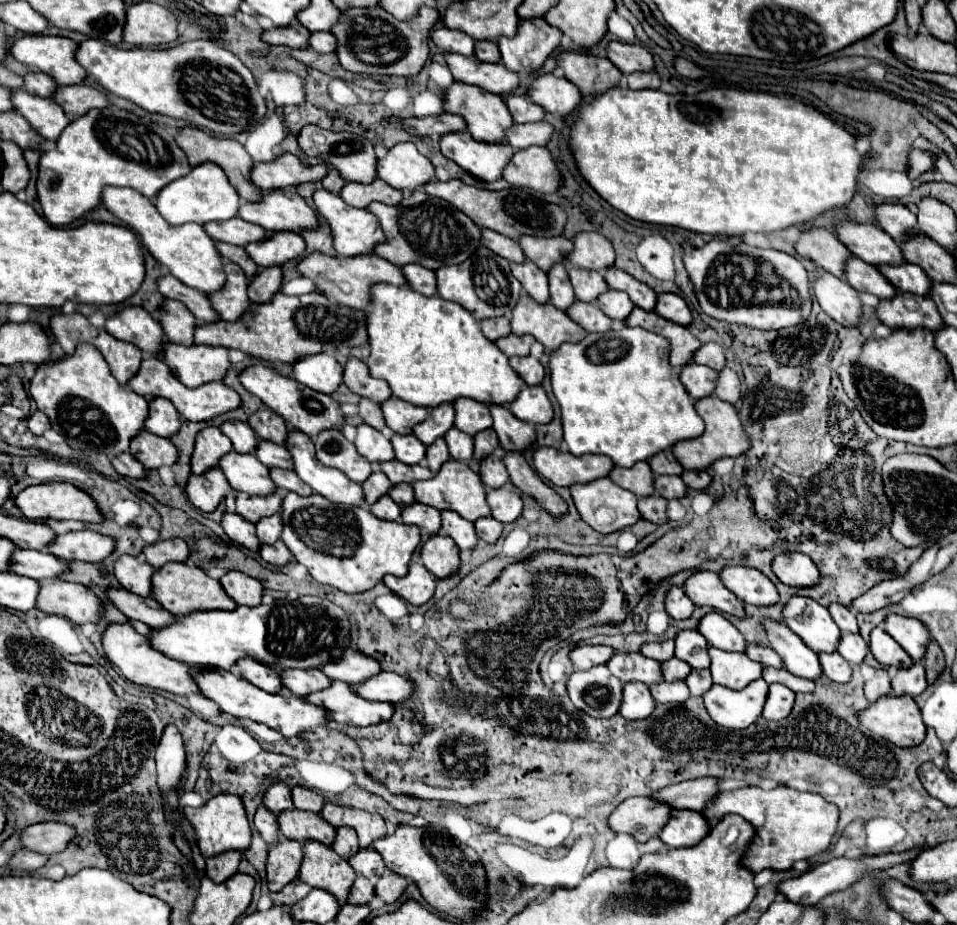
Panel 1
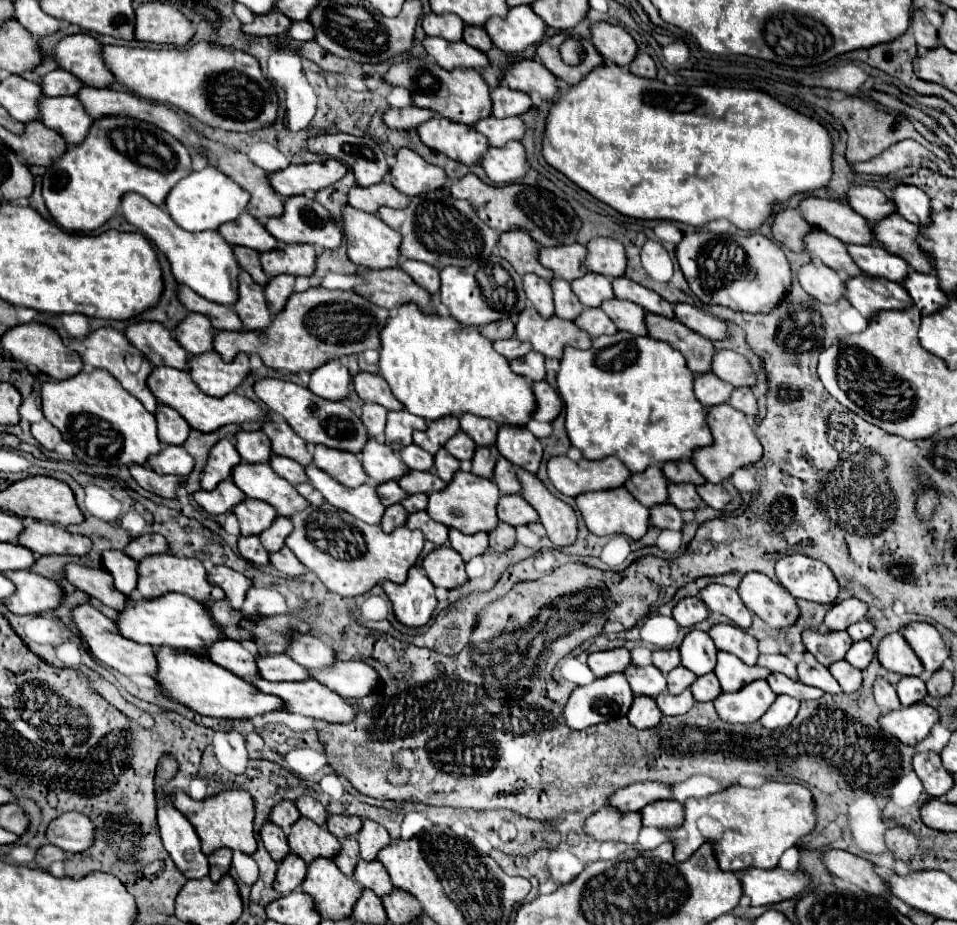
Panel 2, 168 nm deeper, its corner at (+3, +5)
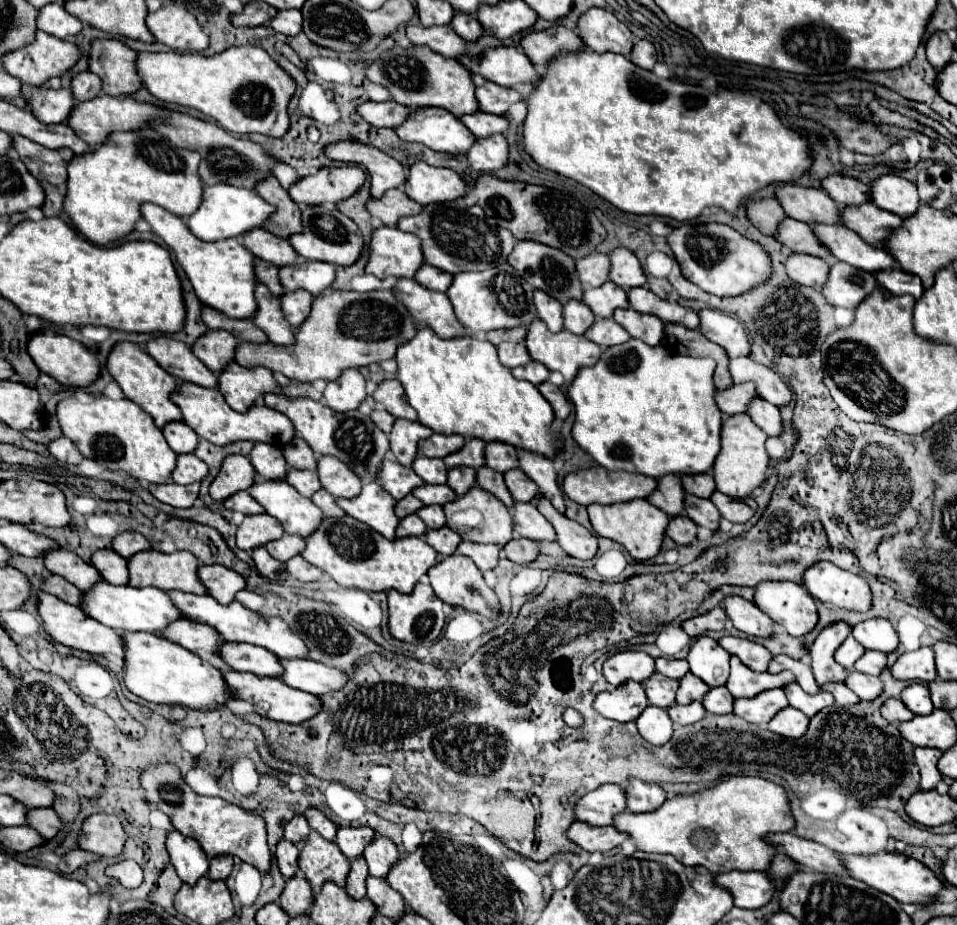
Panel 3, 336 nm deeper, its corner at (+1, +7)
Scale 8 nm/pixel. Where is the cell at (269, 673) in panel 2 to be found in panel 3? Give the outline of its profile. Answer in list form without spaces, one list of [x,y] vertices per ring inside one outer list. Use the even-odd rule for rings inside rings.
[[[224,642],[218,648],[218,656],[226,662],[226,666],[238,672],[250,672],[256,676],[272,676],[272,678],[282,672],[282,666],[272,652],[252,644]]]

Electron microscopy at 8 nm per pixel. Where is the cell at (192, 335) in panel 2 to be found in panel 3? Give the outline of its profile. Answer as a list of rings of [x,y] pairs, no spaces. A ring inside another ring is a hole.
[[[224,330],[206,332],[192,348],[194,356],[200,358],[212,372],[220,372],[226,364],[234,362],[234,348],[238,346],[238,338]]]

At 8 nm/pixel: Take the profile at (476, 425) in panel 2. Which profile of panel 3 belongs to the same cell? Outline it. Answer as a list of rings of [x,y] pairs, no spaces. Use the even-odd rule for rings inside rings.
[[[502,442],[486,444],[486,464],[500,474],[506,474],[508,470],[520,468],[516,448],[510,448],[508,444],[502,444]]]

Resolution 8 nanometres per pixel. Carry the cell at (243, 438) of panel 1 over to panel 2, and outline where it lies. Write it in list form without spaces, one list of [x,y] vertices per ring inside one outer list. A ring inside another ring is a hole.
[[[240,430],[240,434],[236,434],[236,450],[240,452],[242,460],[252,464],[268,462],[268,458],[272,456],[270,440],[262,430],[256,430],[256,432]]]

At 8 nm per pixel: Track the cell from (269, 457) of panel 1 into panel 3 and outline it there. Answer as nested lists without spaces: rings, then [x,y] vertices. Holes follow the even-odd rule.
[[[292,468],[286,474],[286,482],[290,486],[294,486],[306,498],[312,498],[312,494],[322,488],[320,486],[320,480],[318,480],[318,474],[316,472],[310,472],[310,470],[294,470]]]

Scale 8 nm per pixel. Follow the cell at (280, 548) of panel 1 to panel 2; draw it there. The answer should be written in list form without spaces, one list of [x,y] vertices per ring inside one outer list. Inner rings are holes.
[[[282,546],[276,554],[270,554],[270,564],[284,576],[298,576],[304,572],[304,564],[286,546]]]

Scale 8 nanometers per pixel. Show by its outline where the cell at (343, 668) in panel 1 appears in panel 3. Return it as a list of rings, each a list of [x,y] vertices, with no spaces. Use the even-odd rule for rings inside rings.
[[[170,590],[168,596],[170,596],[170,600],[174,600],[176,608],[180,608],[182,616],[186,616],[194,622],[212,626],[228,642],[248,642],[248,644],[254,644],[254,646],[262,646],[262,648],[274,652],[280,658],[306,658],[306,652],[308,652],[306,644],[288,628],[288,624],[284,620],[280,620],[276,616],[272,616],[272,618],[260,616],[260,614],[244,608],[236,600],[230,602],[228,606],[222,606],[208,594],[198,596],[198,594],[186,594],[186,592],[178,592],[178,590]]]

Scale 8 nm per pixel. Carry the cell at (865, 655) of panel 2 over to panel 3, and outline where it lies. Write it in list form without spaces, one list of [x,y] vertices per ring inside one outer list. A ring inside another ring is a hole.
[[[870,650],[854,664],[856,672],[870,674],[870,676],[880,676],[880,672],[884,668],[886,668],[886,654],[882,654],[882,652],[870,652]]]

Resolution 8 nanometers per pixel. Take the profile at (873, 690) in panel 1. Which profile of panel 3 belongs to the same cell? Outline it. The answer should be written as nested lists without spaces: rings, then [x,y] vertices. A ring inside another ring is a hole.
[[[890,698],[888,702],[884,702],[882,706],[882,716],[890,722],[890,724],[900,724],[906,720],[912,720],[914,714],[902,704],[902,700],[898,698]]]

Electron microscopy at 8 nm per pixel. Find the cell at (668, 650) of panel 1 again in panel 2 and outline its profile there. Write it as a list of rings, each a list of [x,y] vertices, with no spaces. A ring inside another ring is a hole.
[[[664,648],[664,650],[654,650],[652,652],[652,664],[662,670],[664,674],[680,664],[680,654],[676,648]]]

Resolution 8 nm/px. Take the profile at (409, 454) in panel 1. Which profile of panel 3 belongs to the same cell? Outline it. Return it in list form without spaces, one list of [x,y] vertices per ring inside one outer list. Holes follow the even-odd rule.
[[[418,456],[414,460],[414,472],[426,482],[426,484],[446,484],[448,480],[448,468],[440,458],[426,458]]]

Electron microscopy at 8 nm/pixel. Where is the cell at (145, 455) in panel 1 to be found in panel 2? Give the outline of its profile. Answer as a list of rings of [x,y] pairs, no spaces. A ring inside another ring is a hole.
[[[162,446],[160,454],[154,454],[152,458],[148,458],[148,466],[158,474],[184,476],[192,470],[194,460],[192,456],[186,454],[186,450],[182,450],[182,446]]]

